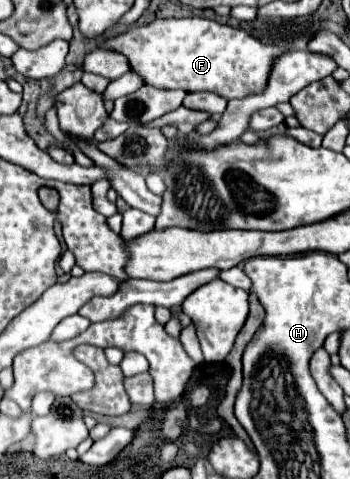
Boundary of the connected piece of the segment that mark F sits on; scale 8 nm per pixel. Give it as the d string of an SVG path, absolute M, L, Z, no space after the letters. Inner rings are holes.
M200 17L156 19L150 25L134 27L122 35L124 47L118 45L118 37L108 39L102 47L124 53L130 67L146 85L158 89L184 89L188 93L212 91L224 95L224 99L242 99L250 93L260 93L266 87L274 59L280 55L280 47L264 45L242 29Z

